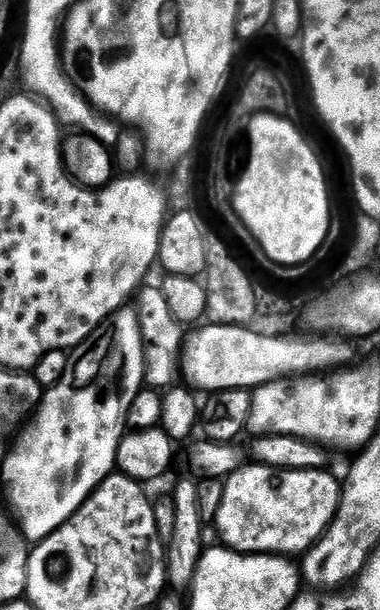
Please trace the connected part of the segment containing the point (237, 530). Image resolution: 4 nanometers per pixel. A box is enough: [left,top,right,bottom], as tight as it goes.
[216,465,340,556]

